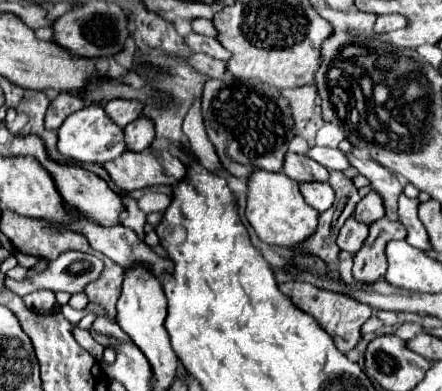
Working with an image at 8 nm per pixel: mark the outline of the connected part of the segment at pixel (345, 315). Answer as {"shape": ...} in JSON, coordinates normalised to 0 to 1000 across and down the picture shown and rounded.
{"shape":[[[649,721],[649,726],[631,726],[631,742],[658,762],[658,772],[704,803],[753,864],[758,864],[758,880],[762,890],[785,905],[790,895],[799,895],[817,864],[817,834],[821,824],[830,824],[839,813],[839,798],[844,788],[830,783],[830,777],[817,777],[808,767],[794,767],[790,757],[776,757],[776,752],[762,752],[762,747],[731,747],[704,726],[681,726],[681,721]]]}

